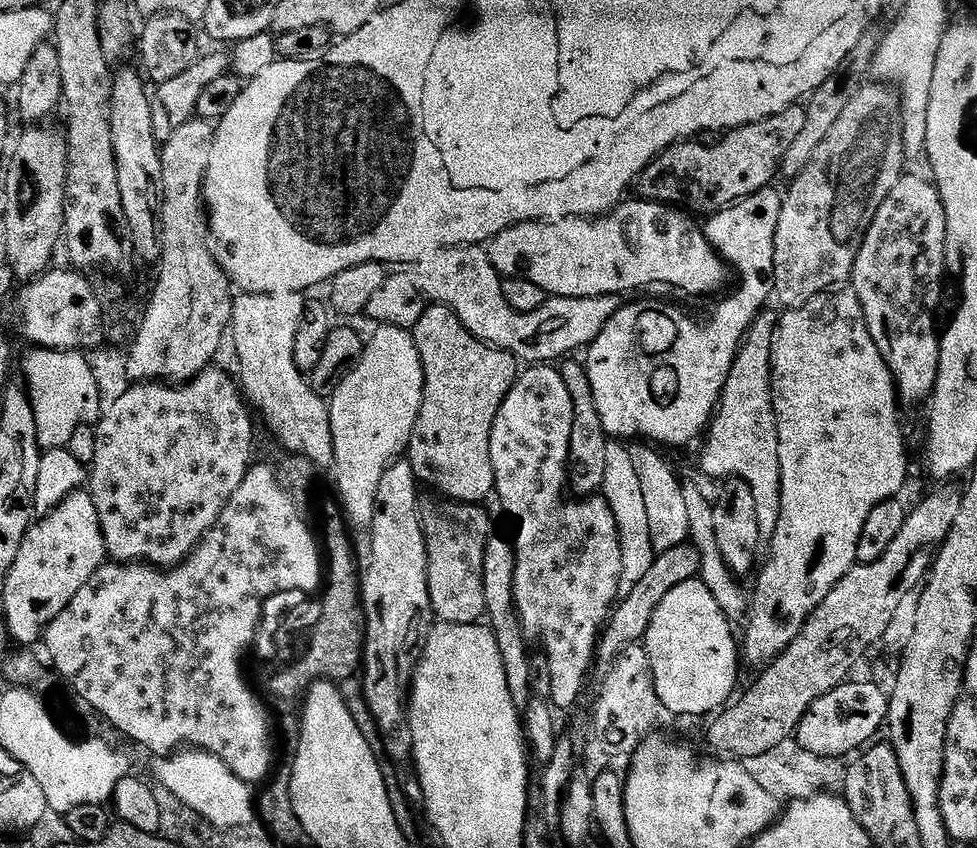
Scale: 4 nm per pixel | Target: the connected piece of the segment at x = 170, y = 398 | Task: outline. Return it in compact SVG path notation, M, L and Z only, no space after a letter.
M216 367L205 368L203 372L179 386L169 386L164 382L133 383L128 386L132 388L126 389L109 408L107 405L106 411L95 425L96 449L90 465L90 491L94 498L94 504L98 506L98 518L102 522L104 545L108 547L108 556L113 561L122 564L143 562L163 569L181 564L200 545L200 539L214 526L214 522L222 514L222 510L234 494L234 490L238 490L238 486L242 486L249 467L253 463L252 416L248 413L249 405L246 403L246 396L241 385L233 377L232 381L222 369Z

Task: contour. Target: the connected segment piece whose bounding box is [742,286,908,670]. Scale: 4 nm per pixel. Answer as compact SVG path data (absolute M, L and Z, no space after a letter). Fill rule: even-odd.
M851 286L824 292L801 308L787 309L779 317L773 338L772 402L773 410L776 412L778 453L781 463L781 518L778 520L774 534L770 537L772 546L769 550L767 547L766 550L768 565L760 574L756 584L756 594L752 594L750 598L746 617L748 629L745 630L744 636L742 632L743 663L747 667L749 664L750 667L756 668L755 670L765 669L787 650L807 622L808 616L838 586L840 579L858 564L856 559L858 538L862 538L862 526L866 526L866 518L870 518L870 512L882 502L897 499L901 495L900 491L903 490L904 483L908 480L908 448L904 445L904 428L900 425L901 405L898 403L896 380L892 377L888 364L882 358L874 338L870 338L862 302Z

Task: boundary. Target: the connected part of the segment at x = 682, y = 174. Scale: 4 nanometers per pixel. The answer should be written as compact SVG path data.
M803 107L787 108L774 118L766 118L757 124L747 124L741 128L731 129L723 137L725 140L721 144L696 144L700 142L675 144L672 148L665 150L657 160L650 162L650 166L640 175L638 181L639 199L654 204L675 206L692 214L721 212L724 208L729 208L731 204L736 204L747 196L752 196L755 192L761 192L773 183L772 179L775 176L777 178L781 171L781 164L786 158L786 152L796 141L806 123L806 116Z

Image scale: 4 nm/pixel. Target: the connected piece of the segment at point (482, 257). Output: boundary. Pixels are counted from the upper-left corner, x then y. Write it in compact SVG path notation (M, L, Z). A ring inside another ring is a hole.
M465 246L463 248L443 248L440 252L430 254L419 261L418 279L420 289L424 291L432 304L445 304L451 312L484 344L491 344L493 348L500 348L516 357L517 361L528 366L535 366L541 362L560 362L576 354L576 351L587 349L602 334L606 322L622 306L620 296L587 296L586 298L562 298L553 296L538 310L530 314L516 312L506 306L506 298L502 298L502 280L487 251L480 246Z

